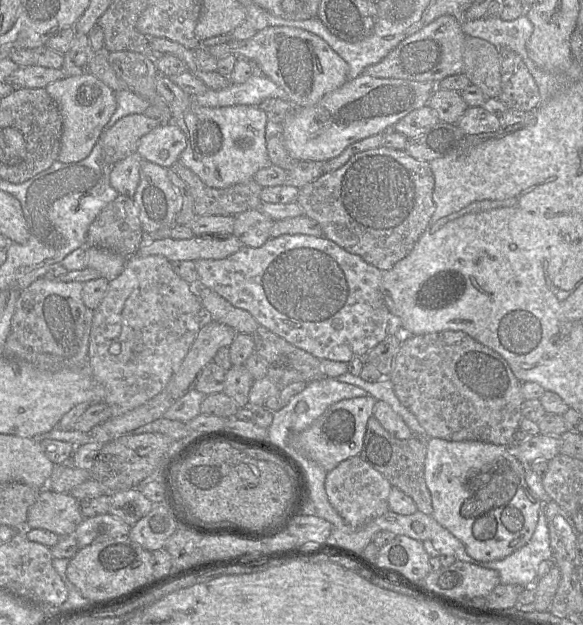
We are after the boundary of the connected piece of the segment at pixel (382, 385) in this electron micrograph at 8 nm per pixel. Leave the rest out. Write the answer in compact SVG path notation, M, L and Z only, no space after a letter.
M346 372L336 377L336 379L340 382L362 388L376 400L388 403L391 408L402 417L406 425L412 431L413 435L425 436L424 429L419 424L414 414L410 412L397 398L394 392L393 384L389 378L381 378L381 380L377 382L370 383L363 380L360 376L354 376L349 372Z

